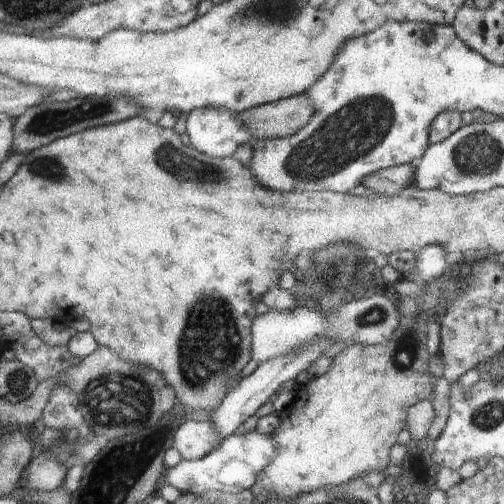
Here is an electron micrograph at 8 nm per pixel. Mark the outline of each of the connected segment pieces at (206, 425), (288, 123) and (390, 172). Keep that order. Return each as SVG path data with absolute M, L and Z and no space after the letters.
M190 418L174 433L173 447L182 459L199 459L210 454L222 441L211 419L203 422Z
M300 95L243 110L236 118L250 130L255 140L289 137L304 128L312 116L312 102Z
M410 163L376 170L368 174L360 184L370 193L376 192L391 197L412 186L412 180L414 180L414 164Z

